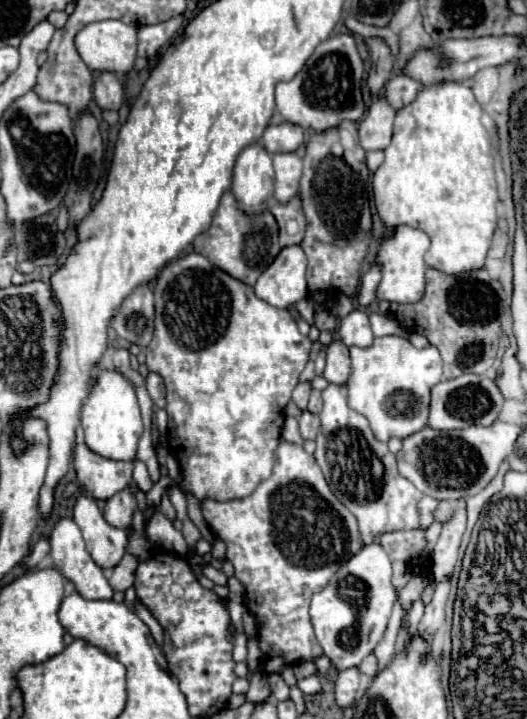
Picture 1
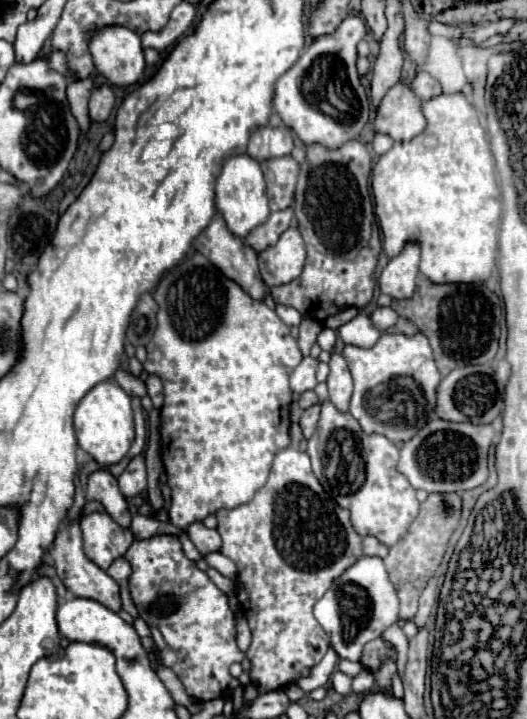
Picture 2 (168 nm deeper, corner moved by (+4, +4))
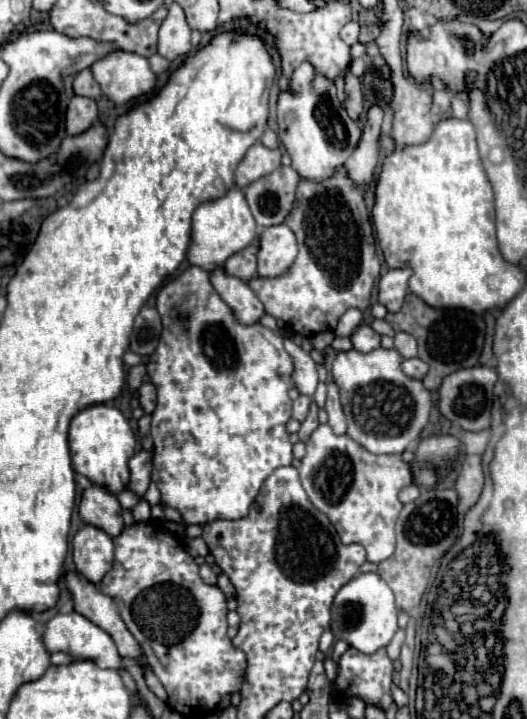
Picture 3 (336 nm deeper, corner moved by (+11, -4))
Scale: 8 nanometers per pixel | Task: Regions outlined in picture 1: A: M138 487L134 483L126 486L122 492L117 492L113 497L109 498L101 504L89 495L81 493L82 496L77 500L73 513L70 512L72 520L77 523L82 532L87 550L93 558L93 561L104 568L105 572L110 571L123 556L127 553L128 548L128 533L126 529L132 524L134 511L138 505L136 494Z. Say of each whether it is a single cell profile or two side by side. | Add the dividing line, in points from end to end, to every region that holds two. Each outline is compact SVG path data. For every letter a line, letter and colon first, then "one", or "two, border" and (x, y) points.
A: two, border (102, 506), (101, 512), (104, 518), (112, 525), (125, 529)

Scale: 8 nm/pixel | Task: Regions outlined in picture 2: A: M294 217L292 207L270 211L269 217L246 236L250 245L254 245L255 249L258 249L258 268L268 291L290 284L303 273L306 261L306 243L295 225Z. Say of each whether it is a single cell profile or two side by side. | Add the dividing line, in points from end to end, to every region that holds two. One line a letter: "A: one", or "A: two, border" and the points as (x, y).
A: two, border (294, 224), (274, 243), (258, 253)

